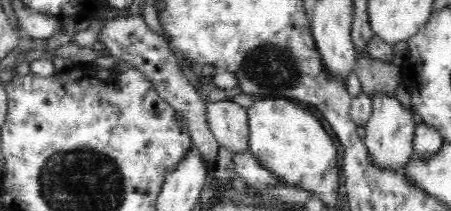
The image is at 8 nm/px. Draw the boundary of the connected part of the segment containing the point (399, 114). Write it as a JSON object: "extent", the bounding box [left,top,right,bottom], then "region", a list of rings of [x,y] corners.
{"extent":[365,93,416,171],"region":[[[378,93],[372,95],[372,113],[370,119],[365,125],[366,138],[365,146],[368,148],[370,158],[377,168],[383,170],[399,171],[408,166],[408,162],[414,156],[414,136],[416,122],[413,114],[408,112],[397,98],[391,98],[390,95]]]}

